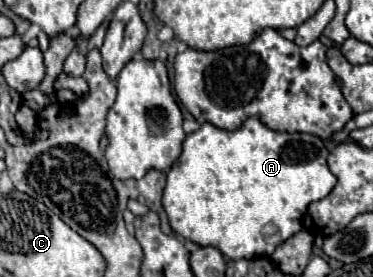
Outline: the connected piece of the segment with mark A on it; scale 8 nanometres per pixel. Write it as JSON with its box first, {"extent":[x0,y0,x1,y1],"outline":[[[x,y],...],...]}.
{"extent":[163,117,337,259],"outline":[[[249,117],[235,131],[203,123],[201,129],[187,135],[183,153],[167,173],[163,207],[177,235],[197,245],[217,247],[227,259],[273,255],[283,241],[301,231],[301,219],[309,203],[323,199],[335,187],[337,177],[329,171],[327,157],[329,151],[317,135],[273,131],[259,117]]]}

